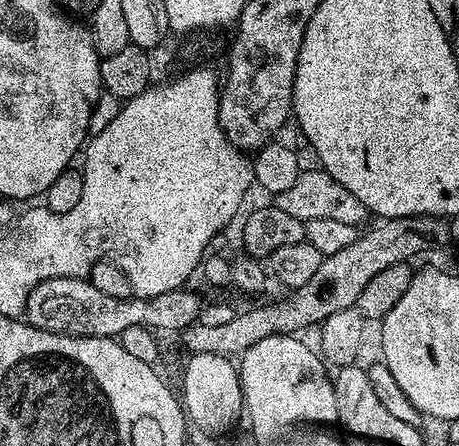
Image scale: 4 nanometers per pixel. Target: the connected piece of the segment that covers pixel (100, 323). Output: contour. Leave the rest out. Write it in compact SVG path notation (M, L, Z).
M77 276L76 278L48 278L35 286L26 299L24 319L26 323L36 326L45 332L55 332L65 336L108 336L117 338L128 326L144 326L155 333L174 332L180 334L183 329L198 323L198 309L200 299L194 292L189 292L189 287L183 286L155 296L134 296L129 300L112 298L96 290L89 279Z

